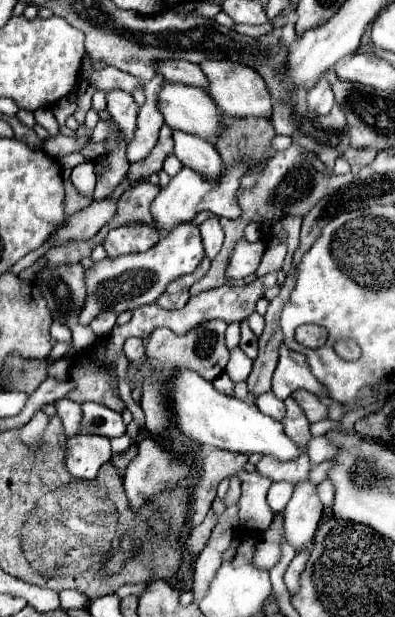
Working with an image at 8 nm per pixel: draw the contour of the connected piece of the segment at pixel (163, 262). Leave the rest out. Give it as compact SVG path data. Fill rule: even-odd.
M180 224L178 228L164 234L154 248L142 254L124 254L118 258L108 256L104 260L94 262L92 268L84 270L86 300L82 312L78 314L78 324L90 326L90 322L104 310L122 314L122 312L132 312L138 306L154 304L156 298L164 292L164 288L172 280L194 272L194 268L200 264L202 258L204 258L204 248L198 226Z

